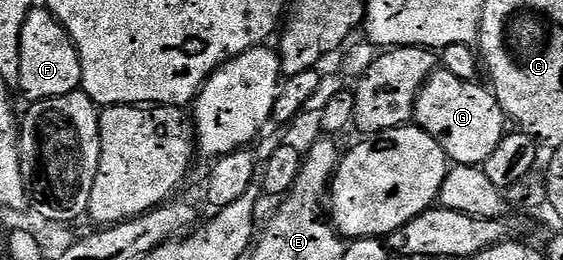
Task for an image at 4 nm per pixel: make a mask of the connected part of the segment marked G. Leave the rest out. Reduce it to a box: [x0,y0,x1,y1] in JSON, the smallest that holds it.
[414,70,509,166]

